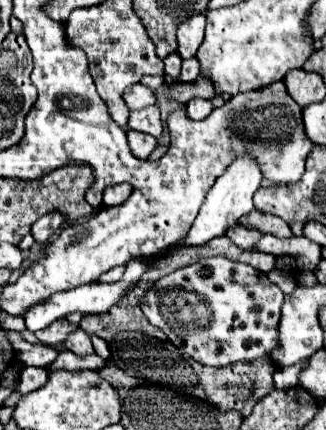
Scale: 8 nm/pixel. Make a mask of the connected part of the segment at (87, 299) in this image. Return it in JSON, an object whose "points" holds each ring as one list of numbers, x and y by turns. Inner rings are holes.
{"points":[[132,259,128,265,126,265,126,273,120,281,116,283,88,283,88,285,80,285,76,289,70,289,70,291,62,291,62,293,54,293,52,297,48,297,44,303,36,303,32,309,28,309,24,313,24,321,26,321,26,329,28,331,38,331,38,329,46,329,52,321,60,319,60,317,66,317,68,313,72,311,82,311,84,315,86,313,102,313,102,311,108,311,112,305,116,305,116,301,128,293,128,289,148,271,148,263,146,259]]}

